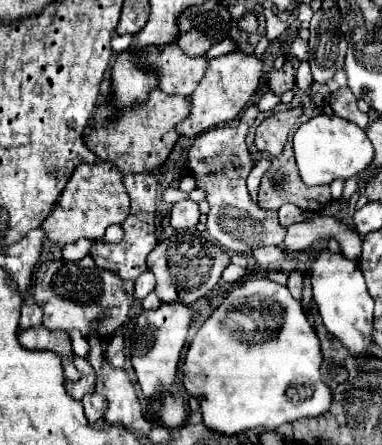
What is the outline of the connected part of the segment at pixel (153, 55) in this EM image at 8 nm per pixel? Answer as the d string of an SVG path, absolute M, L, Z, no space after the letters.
M177 44L165 48L149 48L141 60L147 68L159 74L159 88L167 94L191 96L209 66L207 56L189 58Z

